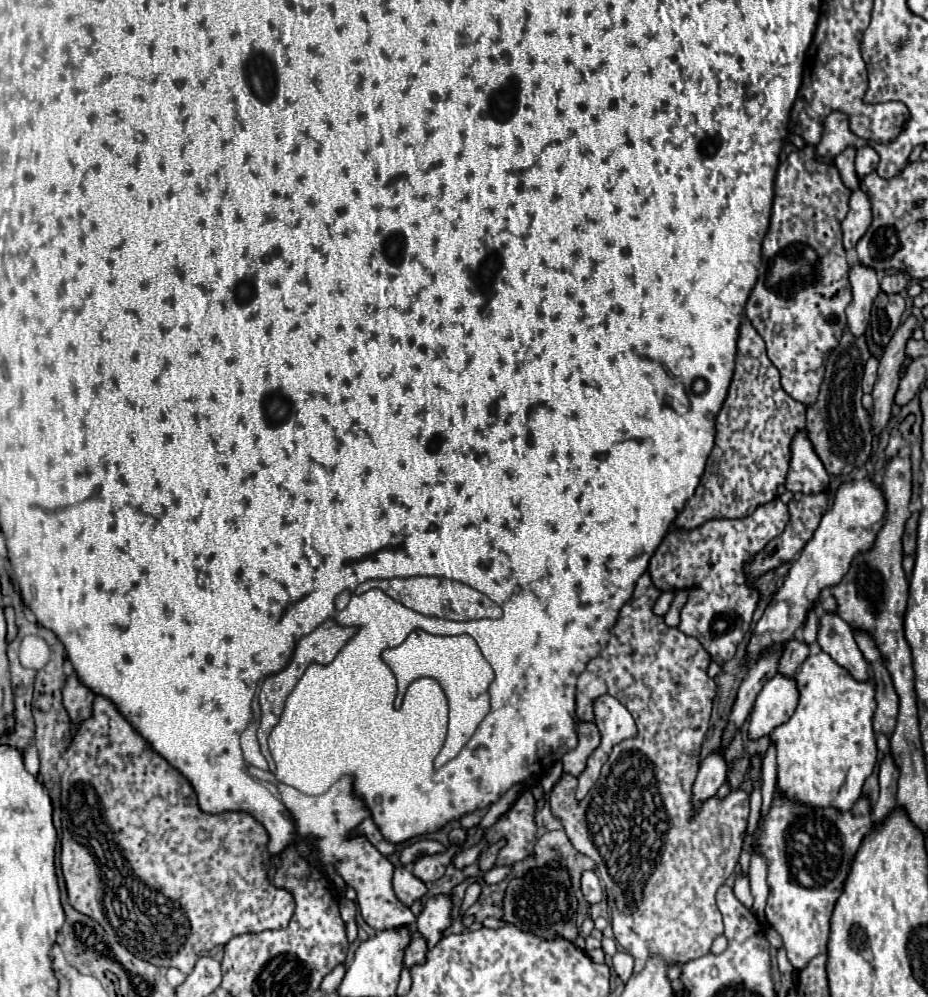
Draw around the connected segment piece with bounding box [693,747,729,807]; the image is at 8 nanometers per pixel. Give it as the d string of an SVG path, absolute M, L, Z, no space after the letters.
M717 747L713 753L709 753L697 773L695 785L693 785L693 803L695 807L701 805L701 801L709 799L711 795L717 793L717 789L725 783L727 779L727 761L723 755L723 749Z

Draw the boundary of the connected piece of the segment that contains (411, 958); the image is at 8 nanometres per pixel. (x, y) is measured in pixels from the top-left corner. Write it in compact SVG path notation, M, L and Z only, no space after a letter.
M411 935L411 943L405 947L405 955L403 955L403 965L407 969L411 969L413 965L425 963L425 953L427 953L427 943L421 935Z

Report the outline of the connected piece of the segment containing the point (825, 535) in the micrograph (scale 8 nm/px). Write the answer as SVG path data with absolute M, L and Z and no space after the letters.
M871 479L841 483L841 487L835 493L833 507L823 515L813 537L805 543L797 561L791 565L787 581L769 603L763 617L759 619L747 647L747 657L761 655L773 643L791 641L795 629L803 625L807 611L819 599L821 591L831 585L837 585L847 573L851 559L859 551L867 551L873 545L879 529L883 527L883 521L885 521L885 497L883 489L877 483L873 483Z

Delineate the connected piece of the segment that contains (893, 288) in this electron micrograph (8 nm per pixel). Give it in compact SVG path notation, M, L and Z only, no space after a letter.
M883 277L881 279L881 291L887 293L887 295L893 295L893 293L901 293L903 289L907 289L907 279L905 277Z

